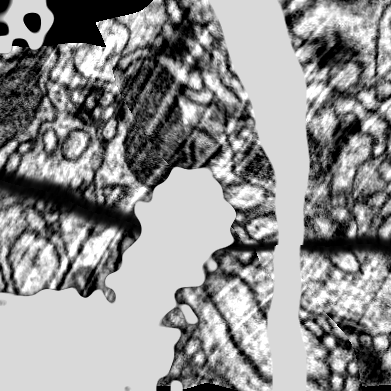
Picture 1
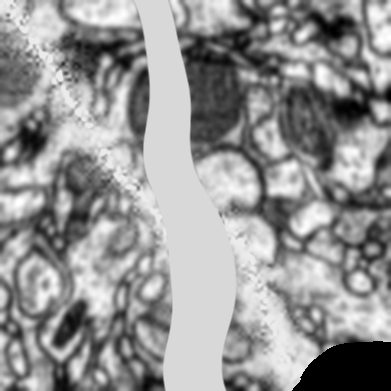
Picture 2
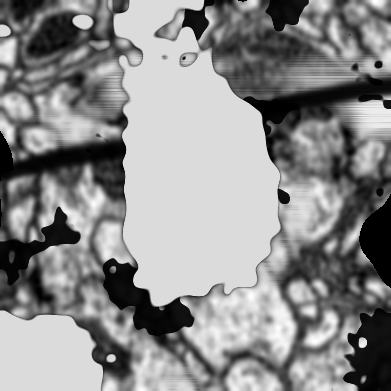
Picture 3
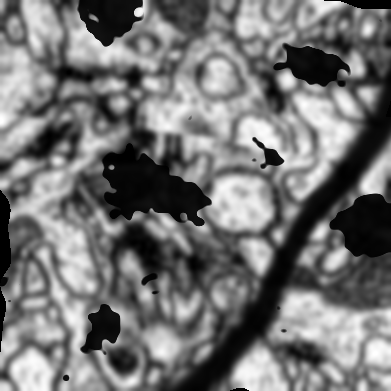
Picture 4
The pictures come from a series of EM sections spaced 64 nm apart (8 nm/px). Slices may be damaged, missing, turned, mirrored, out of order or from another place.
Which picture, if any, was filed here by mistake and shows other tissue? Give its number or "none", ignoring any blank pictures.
3

